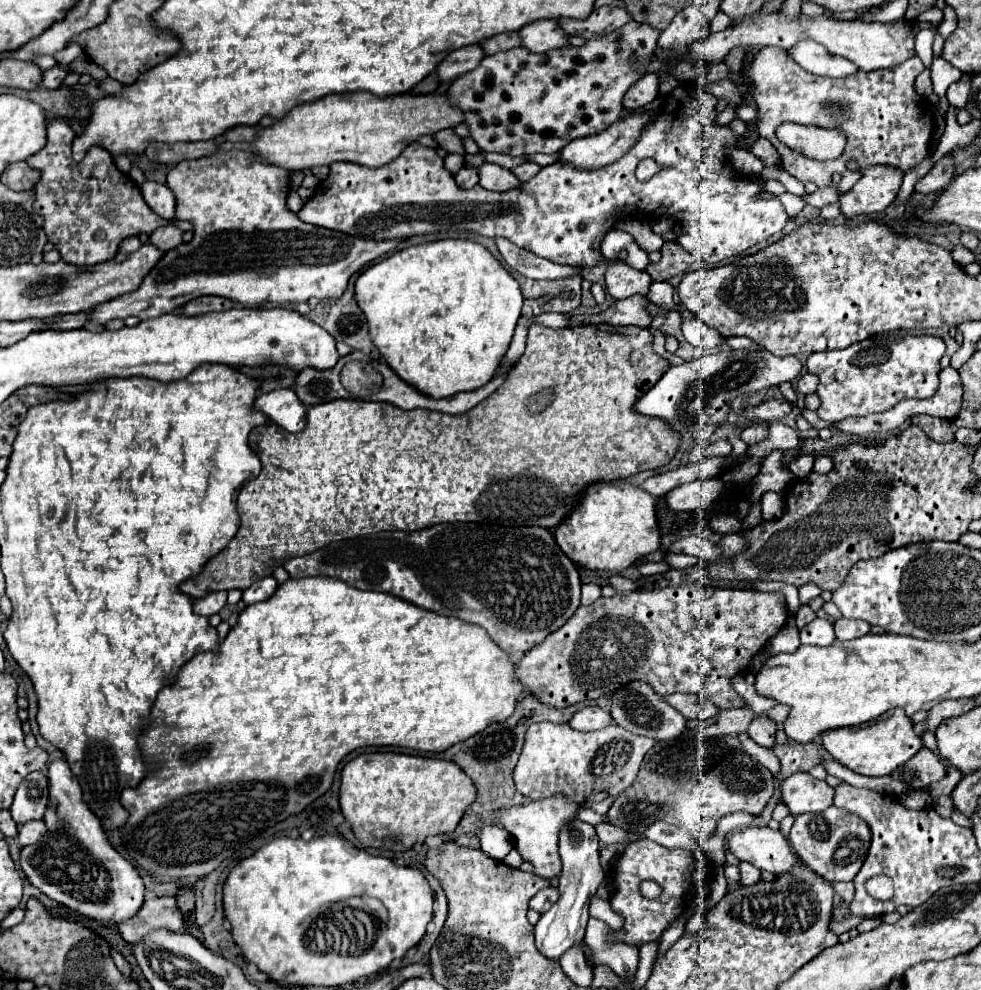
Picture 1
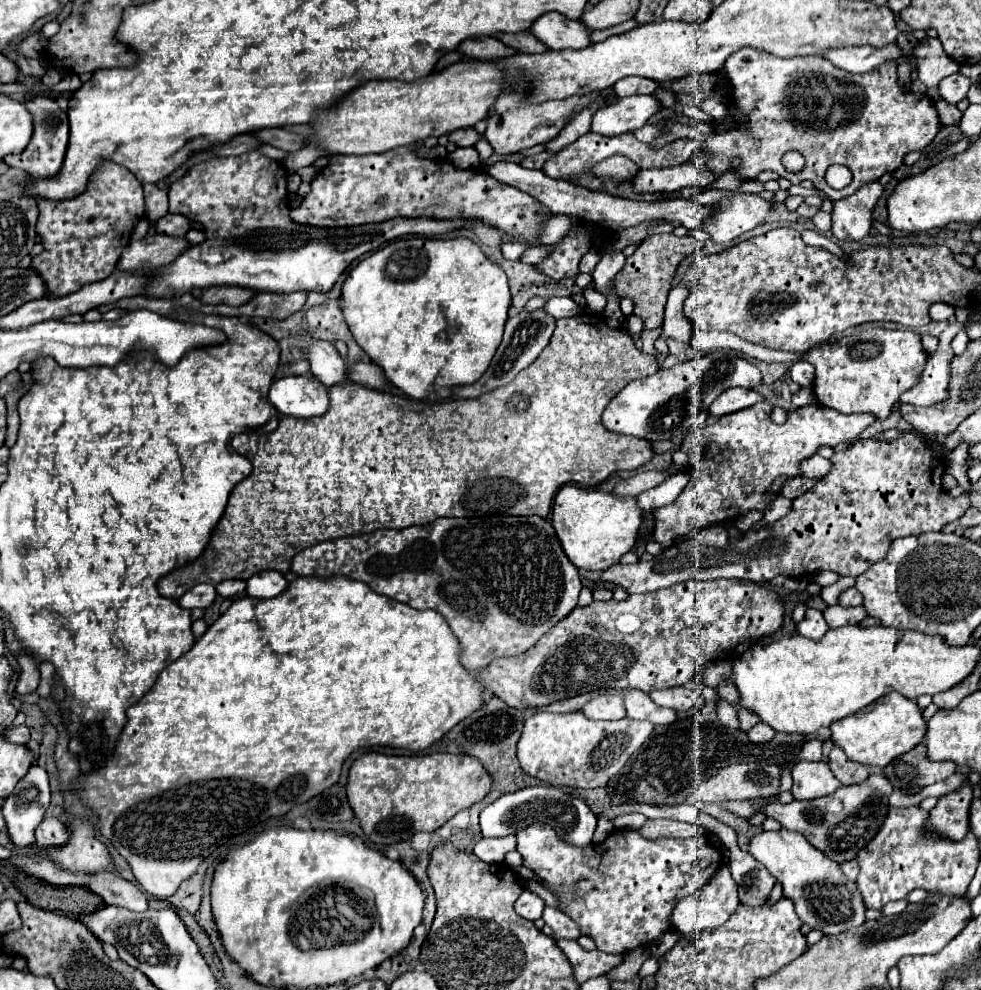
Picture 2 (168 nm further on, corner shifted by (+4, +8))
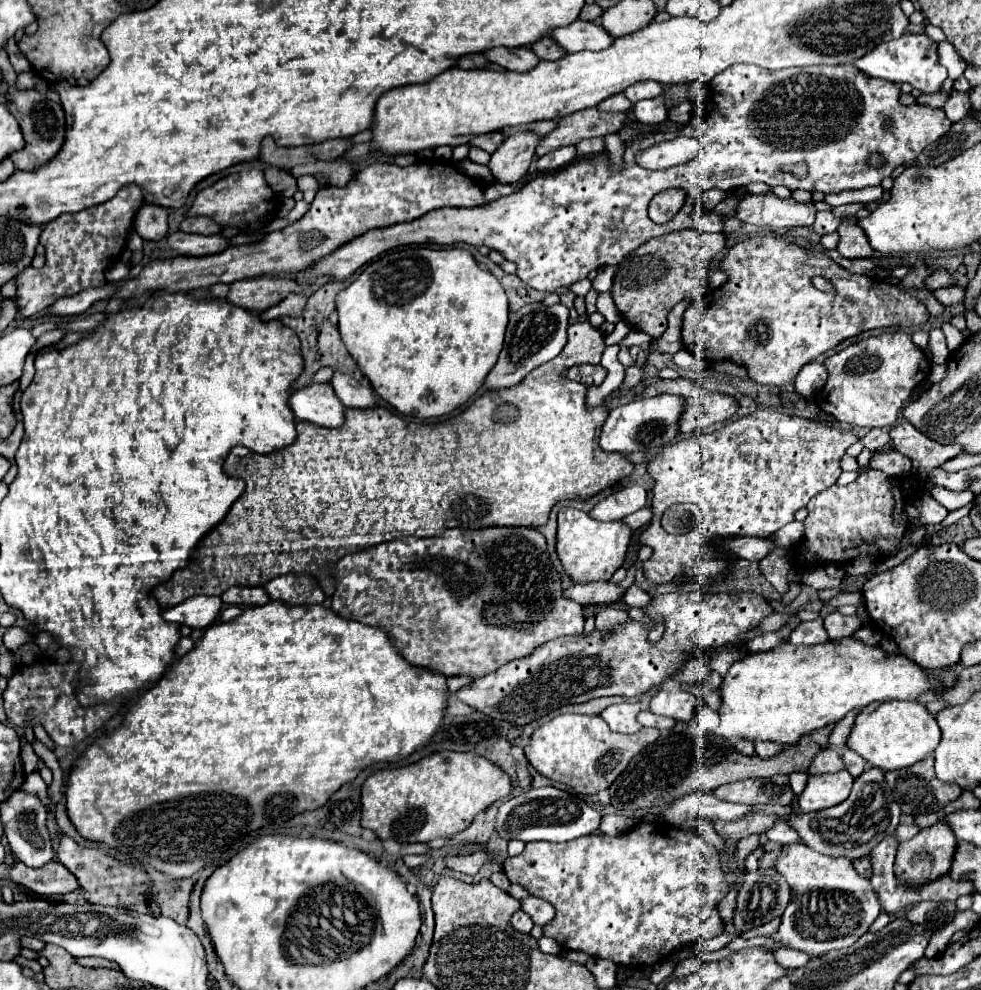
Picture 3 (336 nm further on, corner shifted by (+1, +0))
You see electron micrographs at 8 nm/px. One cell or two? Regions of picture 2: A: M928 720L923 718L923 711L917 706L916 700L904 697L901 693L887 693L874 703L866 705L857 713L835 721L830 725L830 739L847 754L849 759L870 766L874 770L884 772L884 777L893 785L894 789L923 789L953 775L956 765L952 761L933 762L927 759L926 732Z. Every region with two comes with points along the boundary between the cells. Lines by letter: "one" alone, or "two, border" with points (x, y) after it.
A: two, border (924, 743), (919, 743), (897, 756), (883, 770)

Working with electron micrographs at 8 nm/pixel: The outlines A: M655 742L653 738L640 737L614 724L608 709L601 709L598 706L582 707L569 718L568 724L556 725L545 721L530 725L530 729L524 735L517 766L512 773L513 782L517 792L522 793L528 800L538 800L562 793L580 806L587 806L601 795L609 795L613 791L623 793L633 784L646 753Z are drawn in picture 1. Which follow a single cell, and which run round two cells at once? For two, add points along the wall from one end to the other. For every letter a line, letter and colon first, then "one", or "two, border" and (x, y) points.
A: two, border (613, 724), (590, 731), (576, 730), (568, 725)

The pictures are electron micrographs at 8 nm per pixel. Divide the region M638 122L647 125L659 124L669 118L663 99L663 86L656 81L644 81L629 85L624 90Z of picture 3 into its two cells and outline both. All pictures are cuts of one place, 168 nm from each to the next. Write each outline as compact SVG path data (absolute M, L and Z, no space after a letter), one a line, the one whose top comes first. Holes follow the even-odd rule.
M644 81L629 85L624 90L623 95L626 96L628 102L632 103L632 106L638 101L646 99L656 98L663 94L663 86L656 81Z
M663 94L656 98L638 101L632 109L636 120L647 125L659 124L666 121L670 113L666 111Z

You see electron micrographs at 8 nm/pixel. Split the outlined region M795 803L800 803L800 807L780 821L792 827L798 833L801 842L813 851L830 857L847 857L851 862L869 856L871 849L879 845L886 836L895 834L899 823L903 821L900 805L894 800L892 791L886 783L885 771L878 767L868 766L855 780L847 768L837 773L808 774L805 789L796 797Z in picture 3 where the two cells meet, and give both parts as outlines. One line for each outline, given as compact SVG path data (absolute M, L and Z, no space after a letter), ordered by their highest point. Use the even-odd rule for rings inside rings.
M868 766L860 777L854 780L852 792L847 800L834 807L813 813L790 812L780 820L798 833L801 842L810 849L830 857L847 857L851 862L869 856L871 849L880 844L886 836L895 834L903 821L900 805L894 800L885 780L885 771Z
M847 768L837 773L808 774L803 793L796 797L797 811L813 813L834 807L848 799L854 780Z

